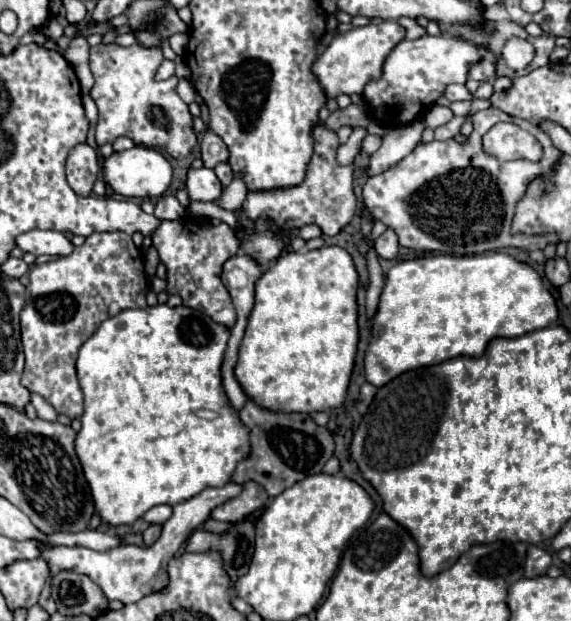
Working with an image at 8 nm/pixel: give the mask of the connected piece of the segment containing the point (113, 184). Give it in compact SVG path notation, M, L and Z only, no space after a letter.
M133 147L129 151L115 151L111 157L101 161L101 179L115 193L123 197L161 197L171 185L171 163L155 149L149 147Z

